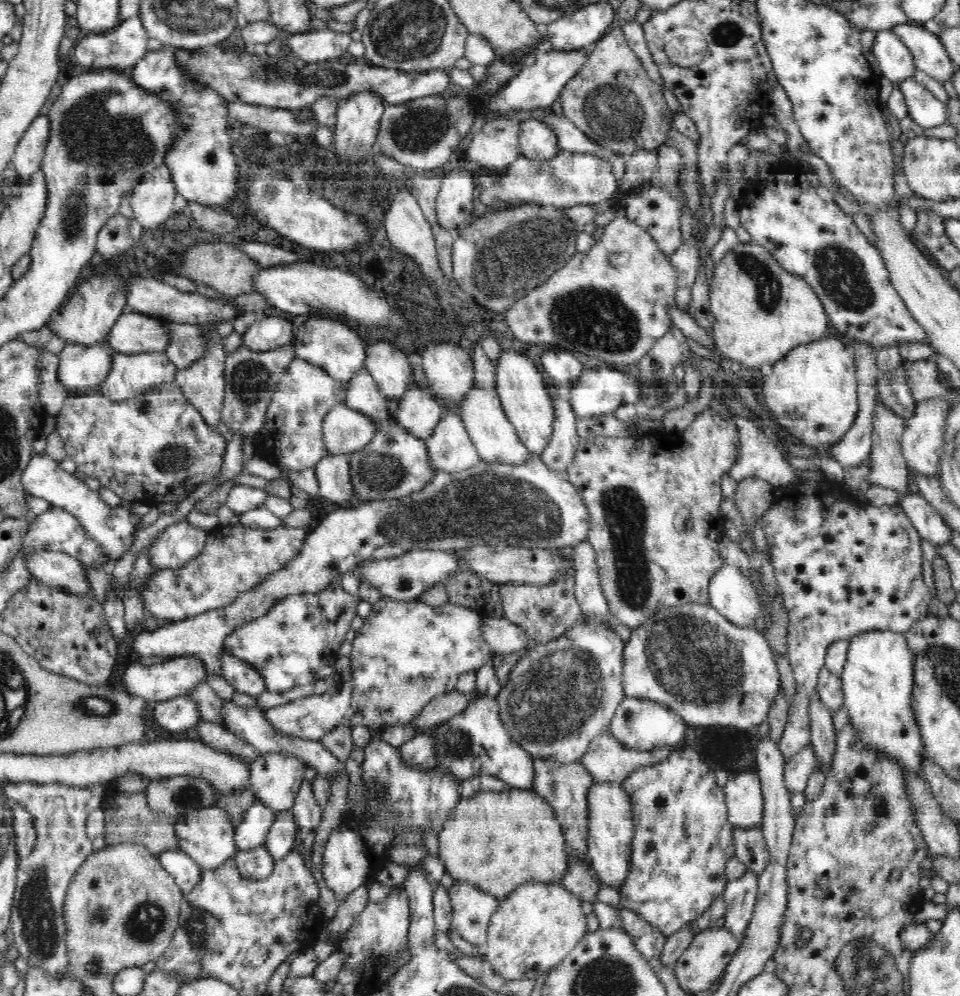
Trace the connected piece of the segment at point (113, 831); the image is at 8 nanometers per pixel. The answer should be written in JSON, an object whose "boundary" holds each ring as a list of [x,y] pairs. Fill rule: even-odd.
{"boundary":[[[173,821],[170,824],[105,824],[103,835],[106,845],[144,845],[157,857],[167,850],[178,849]]]}

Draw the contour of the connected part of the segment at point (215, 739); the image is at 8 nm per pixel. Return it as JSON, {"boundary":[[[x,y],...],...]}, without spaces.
{"boundary":[[[201,720],[196,724],[196,734],[197,739],[206,746],[214,747],[226,754],[237,755],[246,762],[252,763],[256,759],[254,745],[218,724]]]}

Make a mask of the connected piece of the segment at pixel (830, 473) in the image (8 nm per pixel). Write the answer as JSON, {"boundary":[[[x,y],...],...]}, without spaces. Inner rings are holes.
{"boundary":[[[824,337],[790,350],[765,373],[763,380],[763,400],[772,412],[772,419],[790,439],[817,452],[816,461],[822,467],[823,476],[831,482],[843,482],[845,466],[828,450],[855,421],[859,407],[856,370],[851,345],[838,338]]]}

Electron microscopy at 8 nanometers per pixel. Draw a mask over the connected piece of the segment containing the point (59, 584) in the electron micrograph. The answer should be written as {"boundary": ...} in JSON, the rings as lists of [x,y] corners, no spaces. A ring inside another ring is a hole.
{"boundary":[[[28,552],[27,570],[32,578],[45,586],[50,586],[74,595],[86,595],[91,592],[87,570],[76,558],[62,552]]]}

